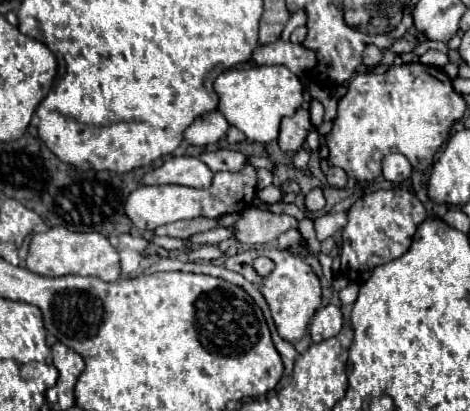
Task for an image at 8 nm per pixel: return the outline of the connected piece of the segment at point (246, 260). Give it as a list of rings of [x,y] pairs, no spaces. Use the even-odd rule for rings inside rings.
[[[249,249],[249,251],[243,251],[243,253],[237,253],[237,255],[231,255],[231,257],[225,257],[225,263],[223,263],[229,271],[235,271],[235,273],[241,273],[247,281],[255,283],[259,287],[259,291],[263,293],[263,297],[267,299],[267,305],[271,309],[271,317],[277,325],[277,333],[287,339],[289,343],[295,343],[299,341],[305,331],[307,331],[307,325],[309,325],[309,319],[315,315],[315,311],[319,309],[321,305],[321,283],[319,283],[319,277],[315,275],[315,271],[311,269],[311,265],[307,265],[303,261],[303,257],[295,255],[295,253],[289,253],[287,249]],[[255,257],[269,257],[275,261],[275,269],[271,271],[271,275],[267,279],[259,277],[253,269],[253,259]]]

